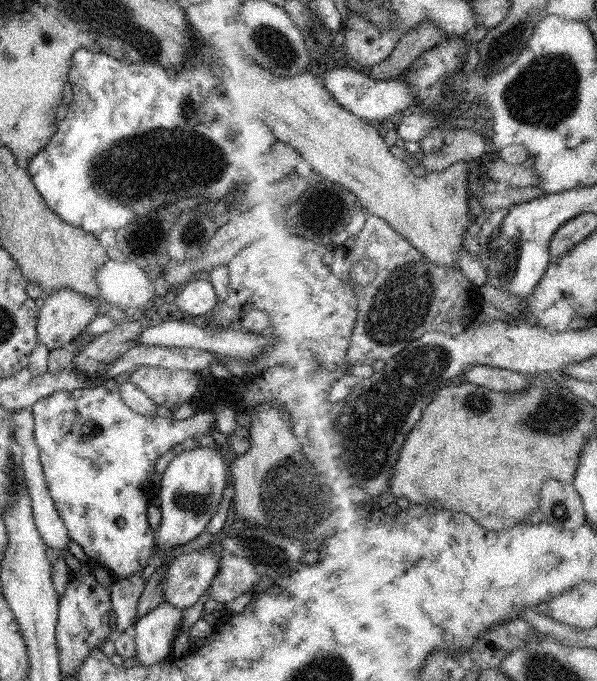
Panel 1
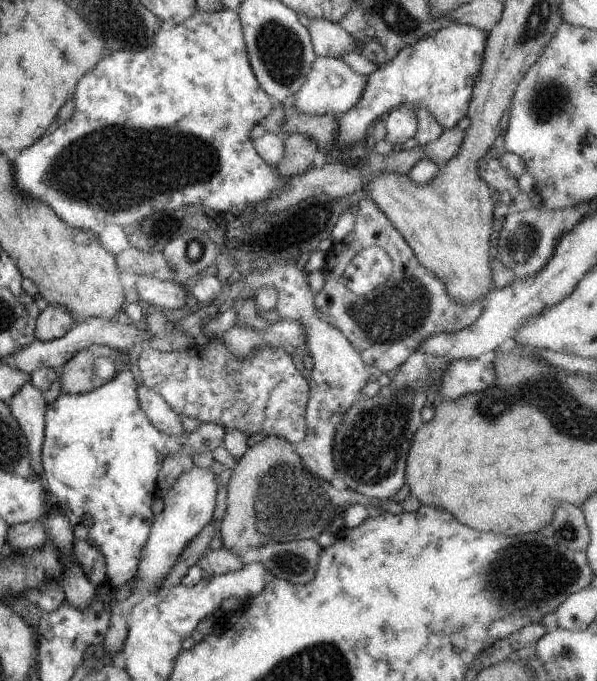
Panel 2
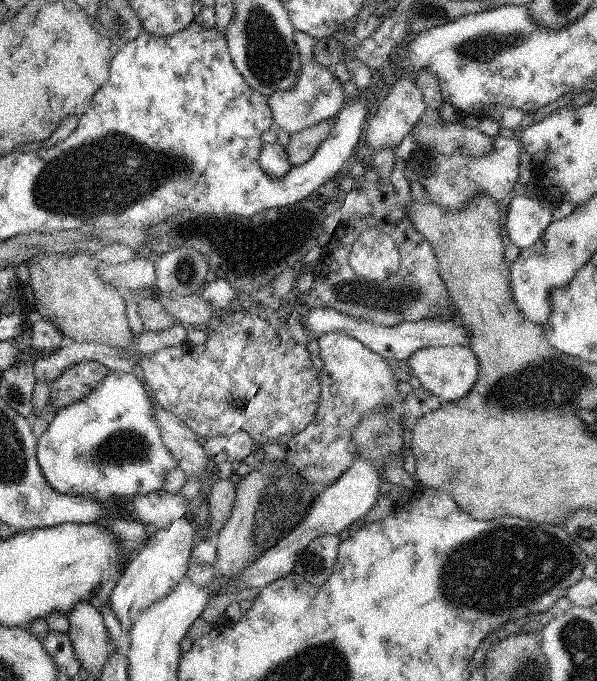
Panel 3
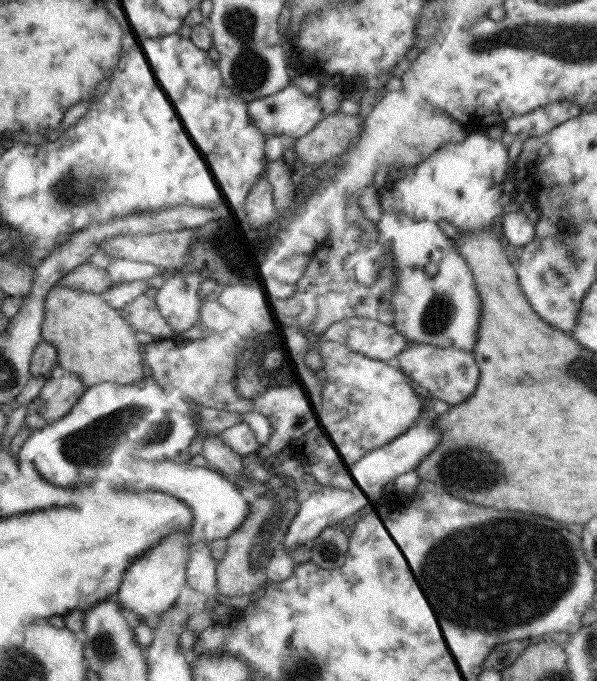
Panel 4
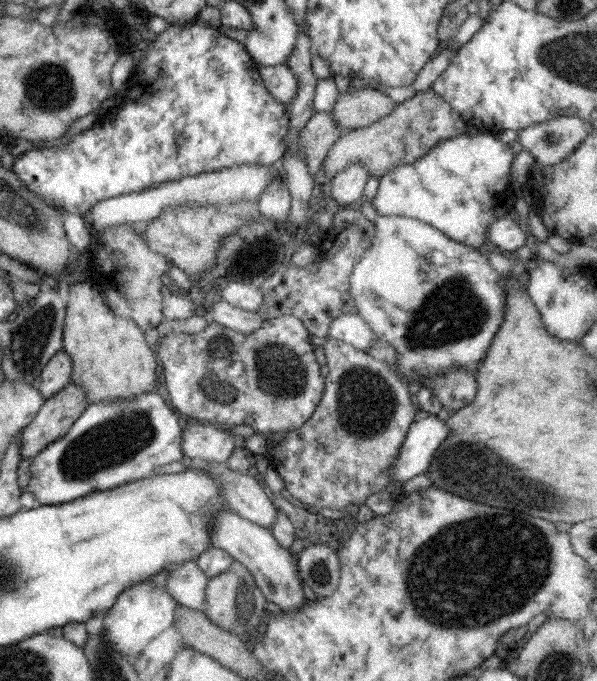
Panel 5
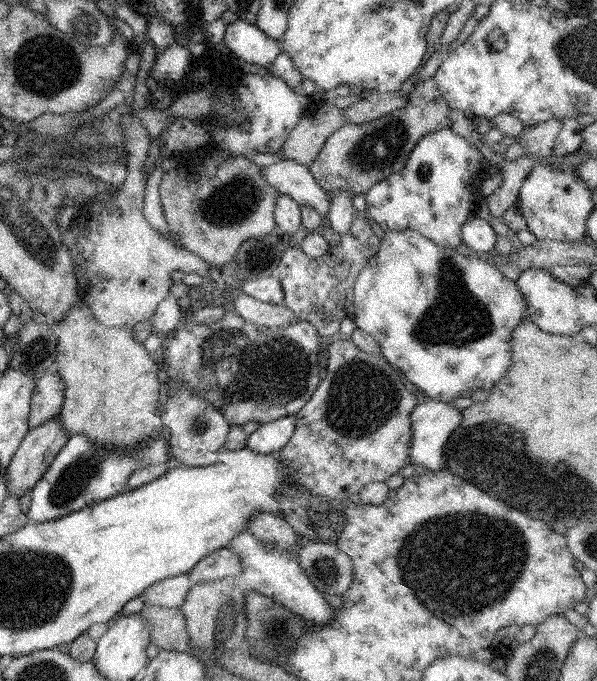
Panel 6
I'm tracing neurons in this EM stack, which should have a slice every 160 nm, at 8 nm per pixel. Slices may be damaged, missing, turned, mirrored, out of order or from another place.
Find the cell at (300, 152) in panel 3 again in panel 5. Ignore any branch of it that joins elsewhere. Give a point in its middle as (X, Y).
(351, 111)

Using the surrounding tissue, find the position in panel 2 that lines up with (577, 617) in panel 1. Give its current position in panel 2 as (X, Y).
(569, 619)

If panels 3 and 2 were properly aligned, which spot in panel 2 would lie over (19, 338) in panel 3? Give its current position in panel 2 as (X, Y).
(22, 339)

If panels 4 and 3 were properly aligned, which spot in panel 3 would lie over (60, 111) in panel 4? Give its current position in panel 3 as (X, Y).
(62, 122)

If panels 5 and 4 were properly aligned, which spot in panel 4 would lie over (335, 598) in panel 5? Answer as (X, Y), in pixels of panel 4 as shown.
(346, 573)

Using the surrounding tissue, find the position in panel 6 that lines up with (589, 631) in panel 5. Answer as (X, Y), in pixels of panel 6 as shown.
(567, 637)

